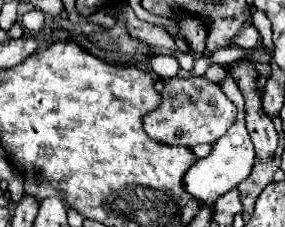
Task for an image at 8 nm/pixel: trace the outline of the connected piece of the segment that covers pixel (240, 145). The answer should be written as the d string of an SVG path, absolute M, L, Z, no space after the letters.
M230 76L224 78L224 82L220 84L220 88L226 92L226 96L228 96L228 98L236 104L236 108L240 110L238 120L236 120L236 124L214 144L212 152L210 152L206 158L196 160L196 162L190 166L190 170L186 172L186 176L184 176L184 190L188 190L194 198L198 198L198 200L204 202L204 204L214 204L214 202L218 200L218 196L226 194L228 190L236 188L242 180L246 180L246 178L250 176L250 172L252 172L252 164L256 162L254 144L252 144L252 140L250 140L250 136L248 136L248 130L246 130L246 126L244 126L244 114L242 114L242 110L244 110L244 98L242 98L242 94L240 94L236 82L234 82Z

